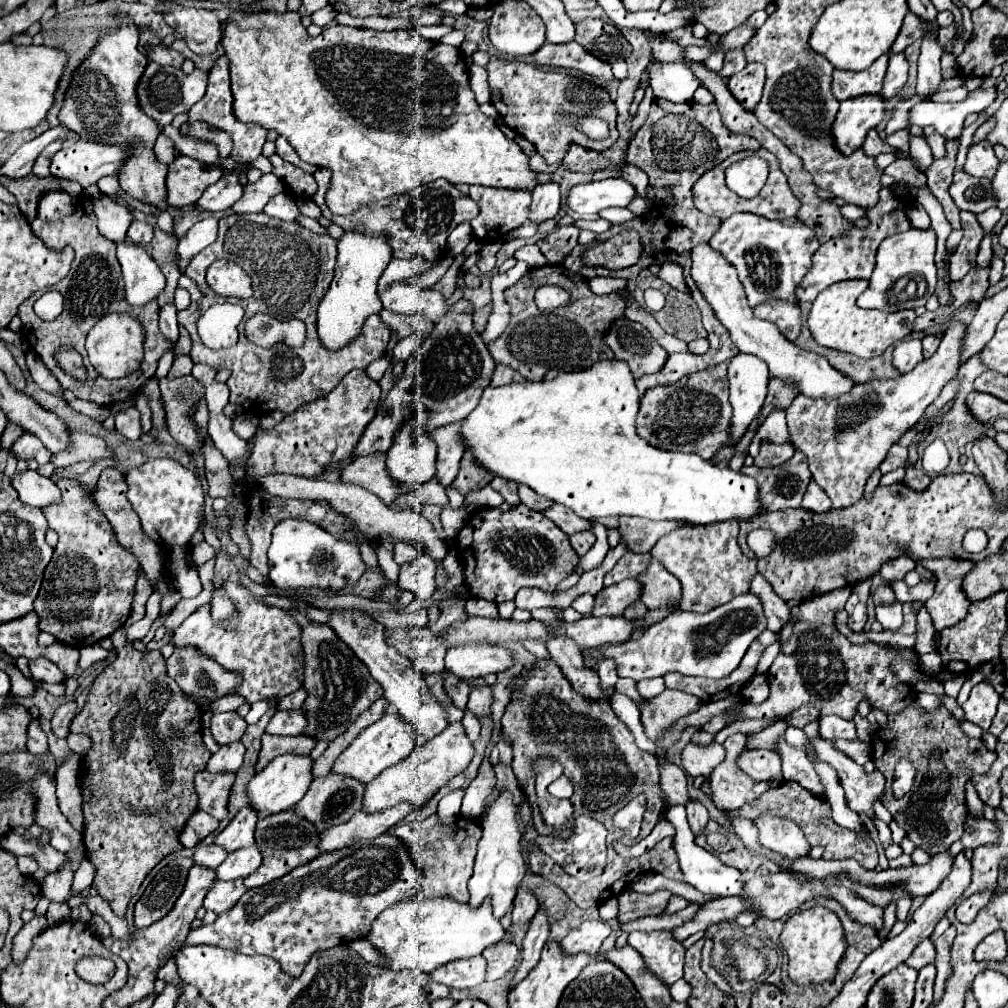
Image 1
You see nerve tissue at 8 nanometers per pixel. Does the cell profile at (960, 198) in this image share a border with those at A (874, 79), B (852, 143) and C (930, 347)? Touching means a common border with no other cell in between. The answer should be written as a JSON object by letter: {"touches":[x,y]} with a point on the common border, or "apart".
{"A":"apart","B":"apart","C":"apart"}

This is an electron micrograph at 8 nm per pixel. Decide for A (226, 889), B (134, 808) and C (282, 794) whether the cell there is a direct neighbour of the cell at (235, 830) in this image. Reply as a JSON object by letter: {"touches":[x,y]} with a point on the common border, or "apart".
{"A":"apart","B":"apart","C":{"touches":[254,810]}}

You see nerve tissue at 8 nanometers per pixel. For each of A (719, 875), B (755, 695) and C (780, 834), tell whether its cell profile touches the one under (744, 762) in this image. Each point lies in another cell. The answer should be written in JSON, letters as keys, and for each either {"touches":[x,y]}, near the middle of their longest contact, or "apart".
{"A":"apart","B":"apart","C":"apart"}

